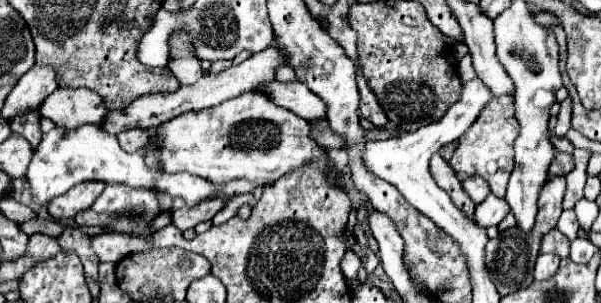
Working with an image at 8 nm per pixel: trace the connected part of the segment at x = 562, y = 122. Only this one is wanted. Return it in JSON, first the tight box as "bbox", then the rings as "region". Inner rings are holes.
{"bbox":[555,97,571,137],"region":[[[567,97],[565,99],[565,113],[559,113],[557,115],[557,129],[555,129],[555,135],[557,137],[563,137],[571,127],[571,99]]]}

